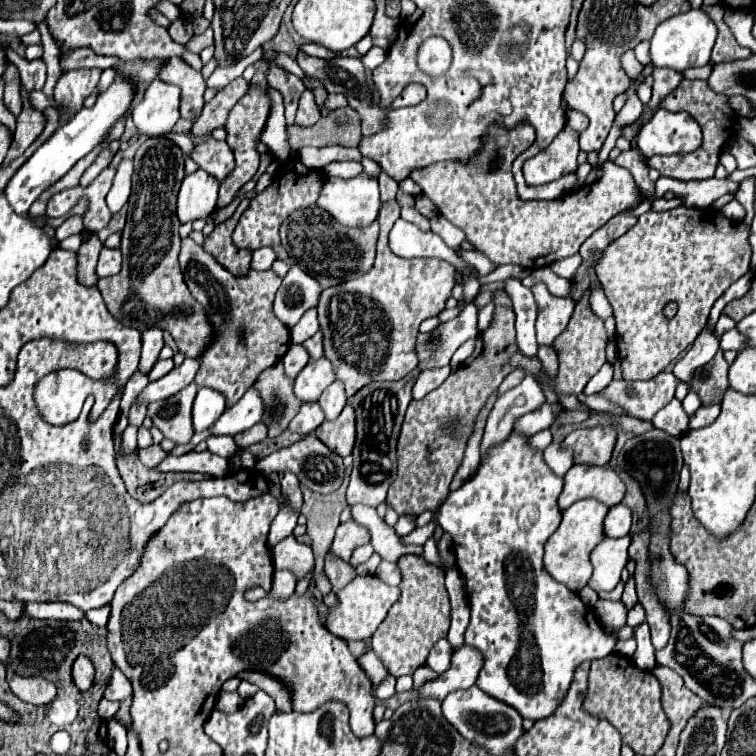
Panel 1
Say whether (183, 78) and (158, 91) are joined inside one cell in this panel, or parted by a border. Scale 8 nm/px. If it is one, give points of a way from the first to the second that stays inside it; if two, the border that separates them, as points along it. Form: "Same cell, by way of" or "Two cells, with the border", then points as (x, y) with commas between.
Two cells, with the border (158, 78), (161, 79), (161, 81), (164, 81), (165, 83), (176, 85), (181, 90), (179, 109), (180, 117)

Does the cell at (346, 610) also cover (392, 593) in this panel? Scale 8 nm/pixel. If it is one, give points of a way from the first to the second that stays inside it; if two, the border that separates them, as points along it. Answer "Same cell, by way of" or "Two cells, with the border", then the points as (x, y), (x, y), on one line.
Same cell, by way of (369, 601)

